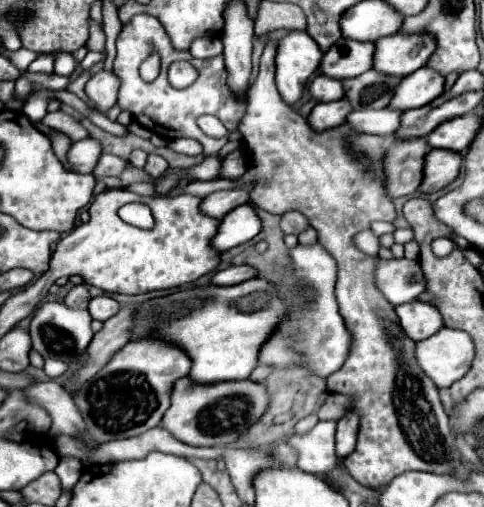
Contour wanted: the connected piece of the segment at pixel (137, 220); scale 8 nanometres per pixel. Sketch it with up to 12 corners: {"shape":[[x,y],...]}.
{"shape":[[135,202],[121,207],[125,222],[144,229],[154,226],[148,206]]}

